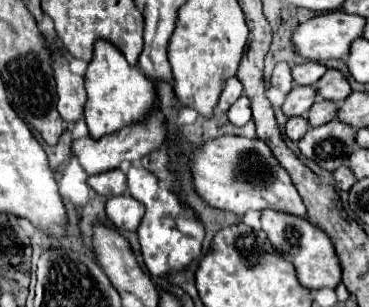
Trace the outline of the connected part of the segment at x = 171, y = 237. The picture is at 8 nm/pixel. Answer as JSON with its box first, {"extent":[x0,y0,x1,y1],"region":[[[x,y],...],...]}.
{"extent":[128,168,204,276],"region":[[[130,168],[128,170],[128,188],[130,194],[146,206],[146,214],[138,226],[138,238],[142,246],[142,258],[152,276],[168,274],[170,270],[184,270],[192,260],[200,258],[200,248],[204,240],[204,224],[198,220],[196,212],[182,204],[178,196],[158,186],[158,178],[146,168]]]}

